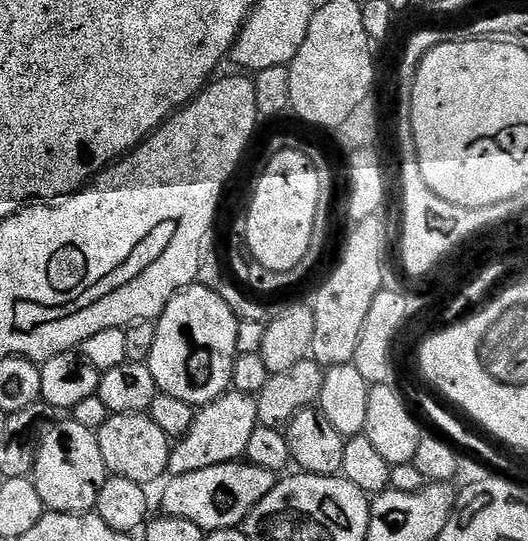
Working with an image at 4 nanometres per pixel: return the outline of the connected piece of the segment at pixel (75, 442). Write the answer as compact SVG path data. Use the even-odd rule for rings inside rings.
M72 419L59 421L52 426L53 430L50 428L40 438L37 461L33 464L31 474L32 483L38 489L39 499L46 510L55 513L87 513L96 510L99 491L107 476L96 432L79 427L79 423Z

